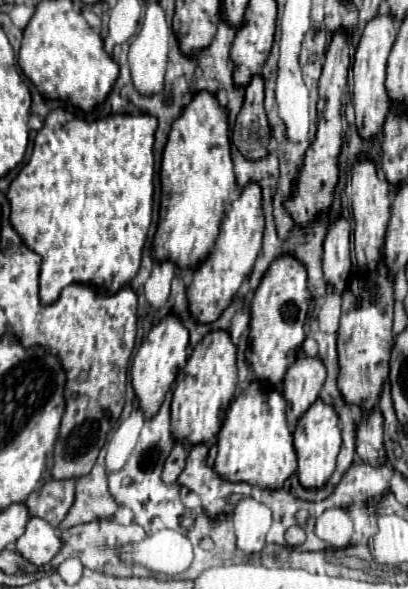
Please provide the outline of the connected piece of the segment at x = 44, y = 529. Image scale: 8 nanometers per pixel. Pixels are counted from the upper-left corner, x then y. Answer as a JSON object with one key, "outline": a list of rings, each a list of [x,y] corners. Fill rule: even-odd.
{"outline":[[[30,518],[26,524],[26,532],[16,542],[16,550],[28,562],[36,566],[44,566],[58,554],[62,544],[64,542],[54,526],[50,526],[42,518]]]}

